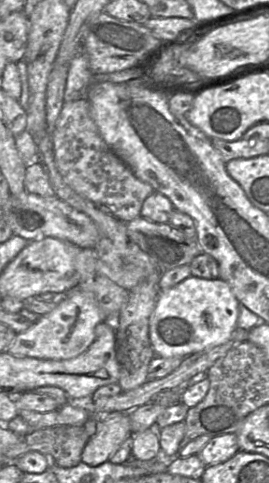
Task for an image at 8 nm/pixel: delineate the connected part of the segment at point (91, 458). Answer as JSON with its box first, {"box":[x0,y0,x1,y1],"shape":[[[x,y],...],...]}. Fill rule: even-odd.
{"box":[81,411,132,466],"shape":[[[115,411],[98,416],[96,432],[87,441],[81,457],[90,466],[108,461],[132,435],[129,411]]]}

